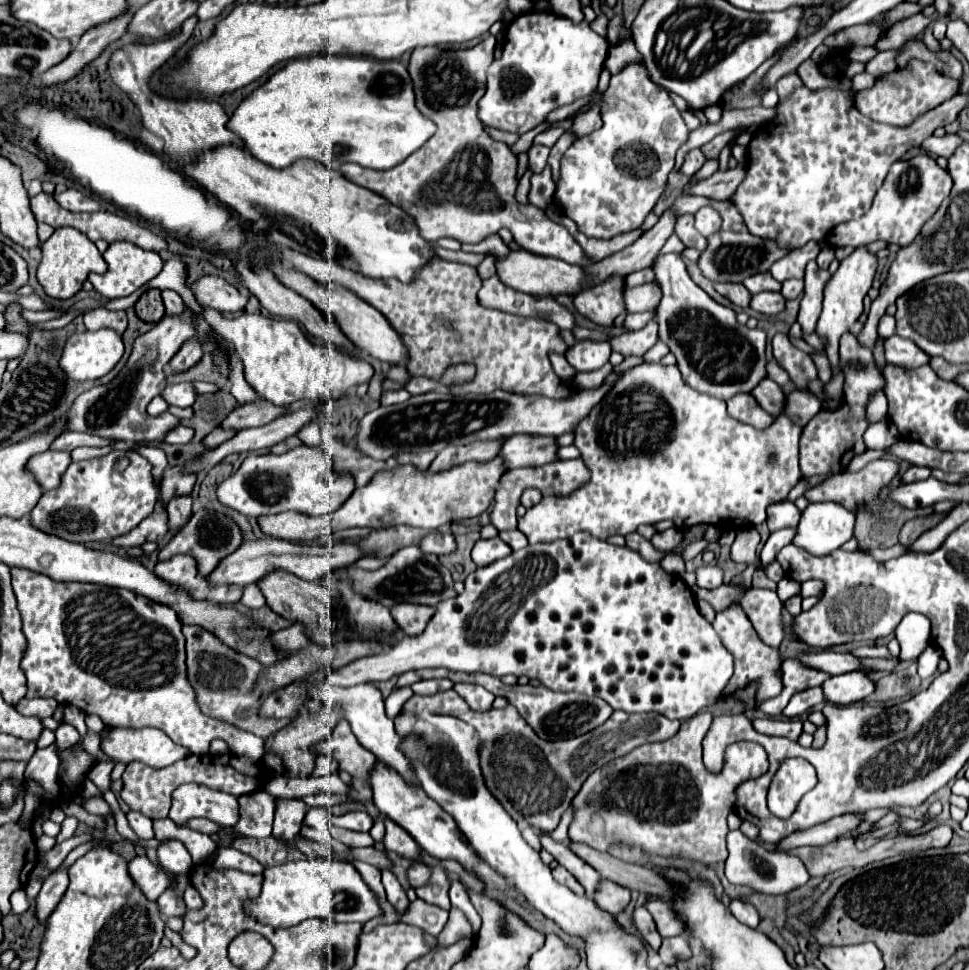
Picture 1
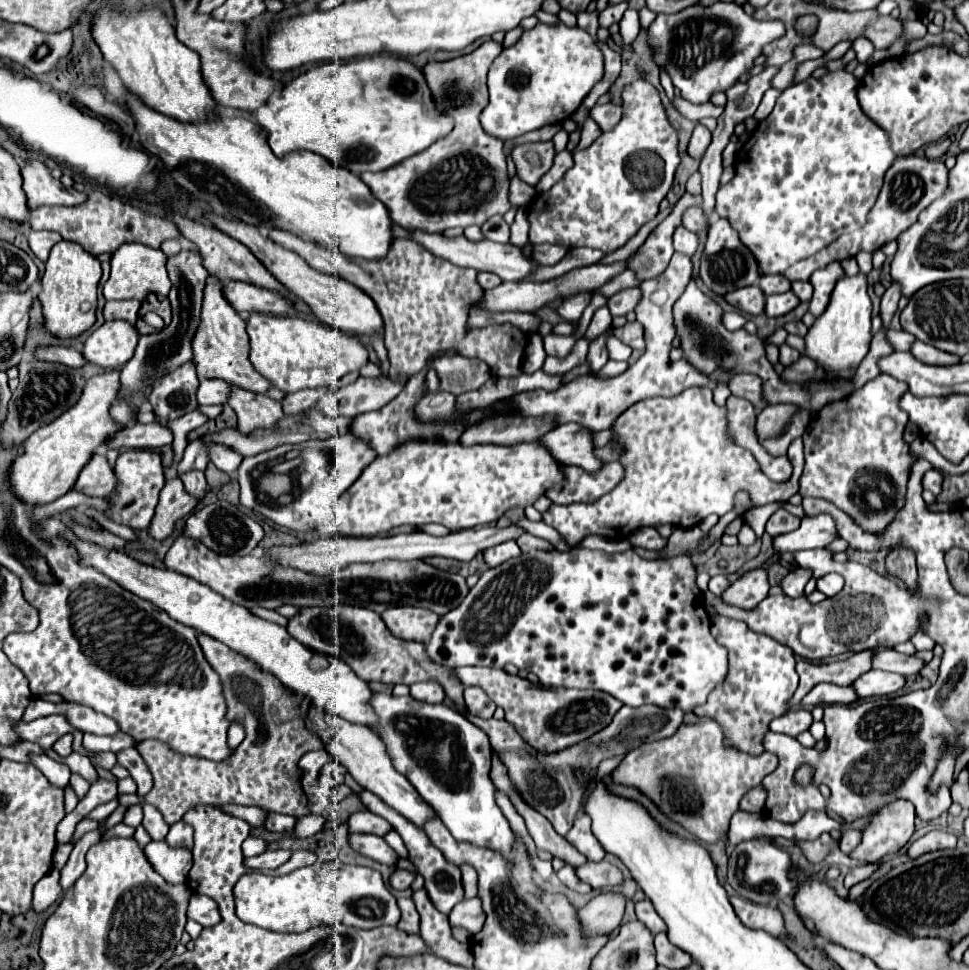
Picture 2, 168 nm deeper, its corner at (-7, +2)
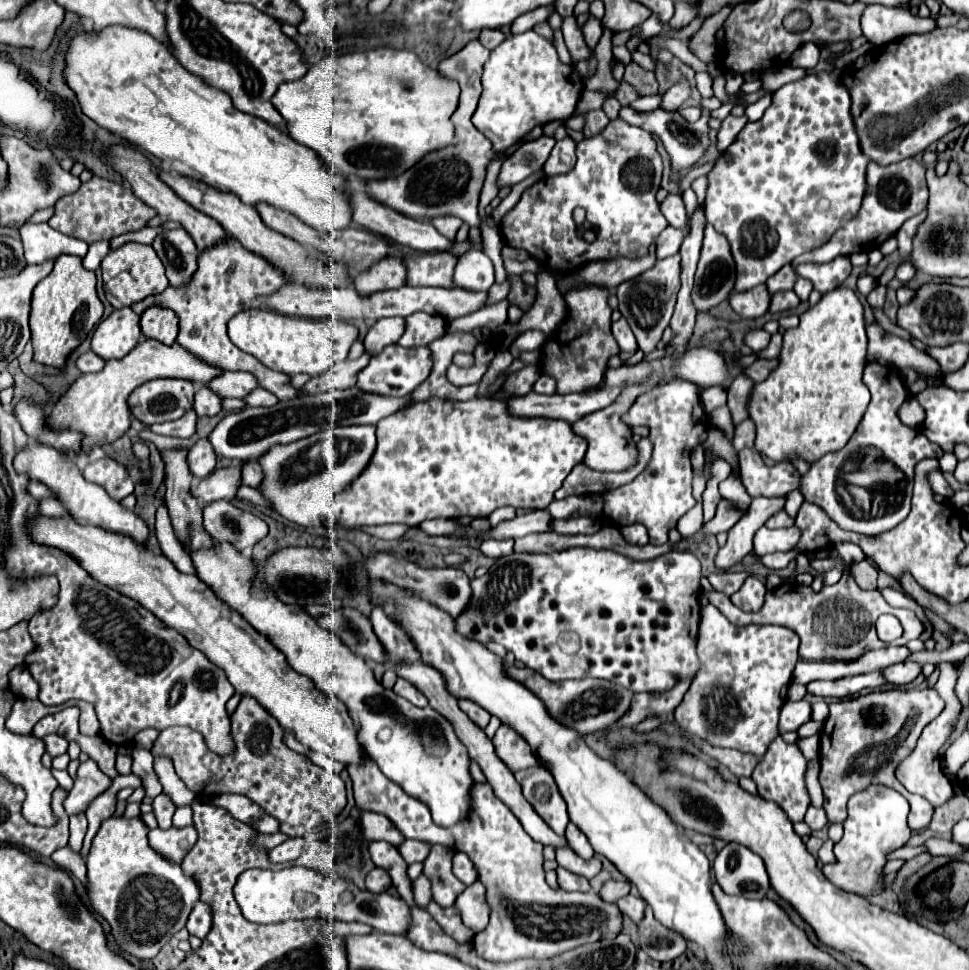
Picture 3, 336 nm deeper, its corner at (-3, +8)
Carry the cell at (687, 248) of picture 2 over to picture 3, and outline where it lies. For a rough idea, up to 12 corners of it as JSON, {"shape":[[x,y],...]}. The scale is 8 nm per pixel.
{"shape":[[667,226],[657,238],[657,260],[679,252],[683,230]]}

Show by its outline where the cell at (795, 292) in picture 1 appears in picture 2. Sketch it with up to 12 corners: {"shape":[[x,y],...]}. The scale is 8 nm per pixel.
{"shape":[[793,282],[793,292],[803,302],[811,300],[809,282]]}

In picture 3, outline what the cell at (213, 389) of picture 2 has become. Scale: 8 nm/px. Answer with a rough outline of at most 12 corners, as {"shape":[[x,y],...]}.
{"shape":[[223,372],[207,386],[243,398],[259,384],[251,372]]}

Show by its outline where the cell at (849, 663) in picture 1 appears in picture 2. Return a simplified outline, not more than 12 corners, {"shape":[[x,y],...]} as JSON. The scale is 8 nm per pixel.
{"shape":[[879,648],[871,658],[875,670],[917,674],[925,664],[893,648]]}

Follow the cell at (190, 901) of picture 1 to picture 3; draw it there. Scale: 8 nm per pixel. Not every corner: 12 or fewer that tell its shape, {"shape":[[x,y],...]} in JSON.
{"shape":[[197,902],[187,930],[205,940],[211,930],[211,908]]}

